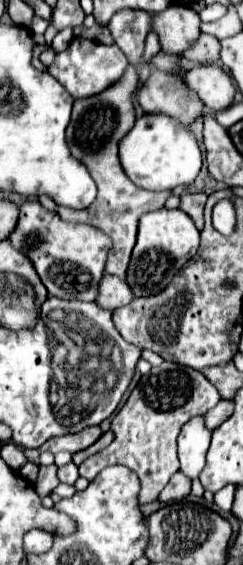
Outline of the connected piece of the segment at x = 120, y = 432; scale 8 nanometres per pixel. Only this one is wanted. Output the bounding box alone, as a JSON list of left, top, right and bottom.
[79,361,221,503]

